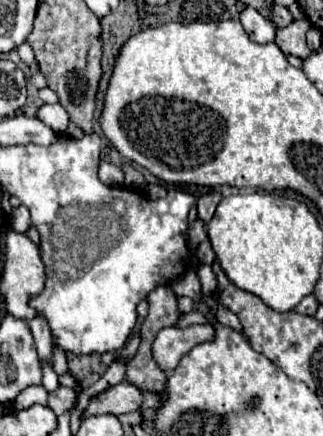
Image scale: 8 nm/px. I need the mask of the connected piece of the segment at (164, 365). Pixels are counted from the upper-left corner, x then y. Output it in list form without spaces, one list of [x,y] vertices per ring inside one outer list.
[[[195,324],[185,330],[163,328],[163,330],[159,330],[159,334],[151,346],[153,358],[161,366],[161,370],[169,374],[179,364],[183,354],[187,354],[193,346],[211,340],[213,334],[215,334],[215,330],[211,324],[203,324],[203,326]]]

